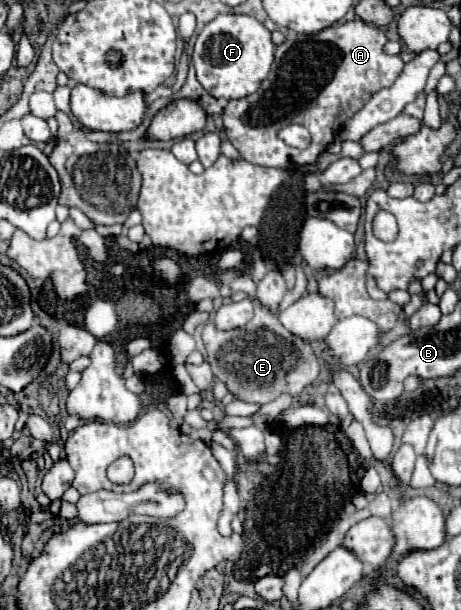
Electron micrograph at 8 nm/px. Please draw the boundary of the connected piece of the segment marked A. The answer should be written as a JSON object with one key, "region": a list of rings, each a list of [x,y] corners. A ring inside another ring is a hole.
{"region":[[[363,19],[337,23],[315,35],[293,35],[277,47],[271,73],[259,91],[227,103],[225,137],[253,165],[287,171],[291,165],[315,163],[333,143],[341,125],[363,109],[373,93],[393,85],[401,75],[405,63],[401,57],[391,57],[383,51],[387,41],[387,35],[377,25]],[[291,123],[309,129],[311,145],[307,149],[289,147],[275,137],[279,129]]]}

